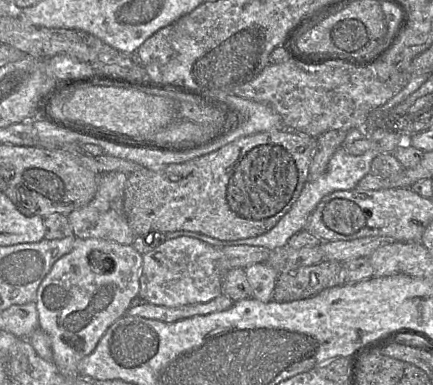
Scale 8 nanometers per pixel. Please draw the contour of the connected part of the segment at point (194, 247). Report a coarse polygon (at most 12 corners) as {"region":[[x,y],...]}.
{"region":[[190,237],[142,257],[139,296],[164,307],[224,295],[232,268]]}

